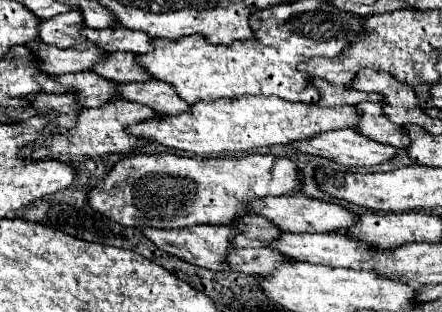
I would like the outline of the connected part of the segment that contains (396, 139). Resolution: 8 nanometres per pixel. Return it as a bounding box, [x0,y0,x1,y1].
[355,101,409,149]

